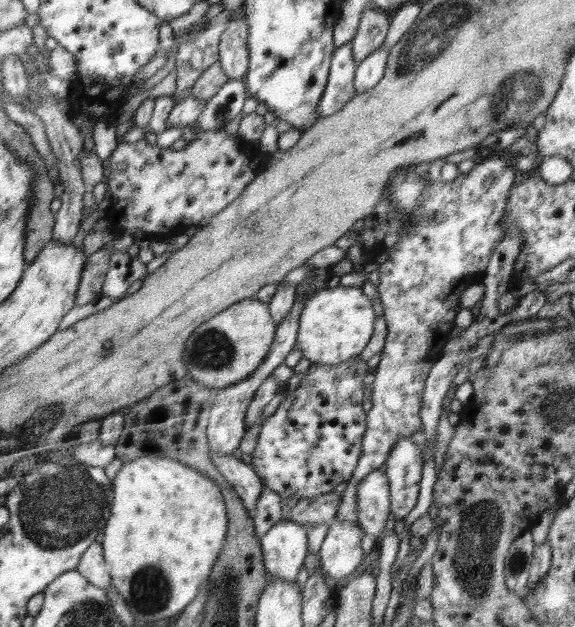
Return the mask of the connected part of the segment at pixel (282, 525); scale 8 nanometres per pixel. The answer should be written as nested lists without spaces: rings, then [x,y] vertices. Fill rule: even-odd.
[[[284,517],[261,537],[262,561],[275,579],[297,581],[304,567],[307,549],[307,531],[304,525]]]

